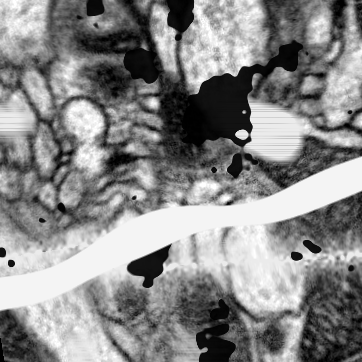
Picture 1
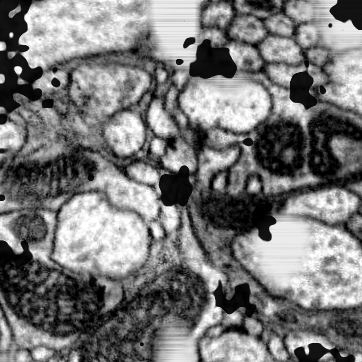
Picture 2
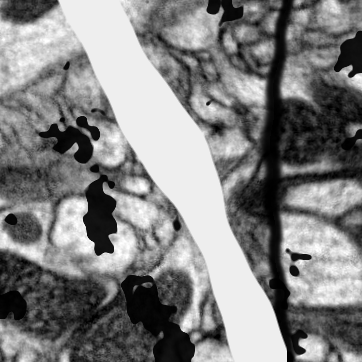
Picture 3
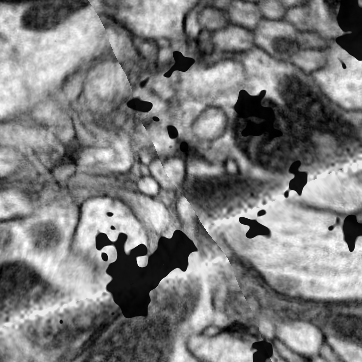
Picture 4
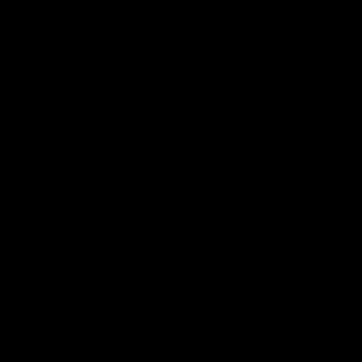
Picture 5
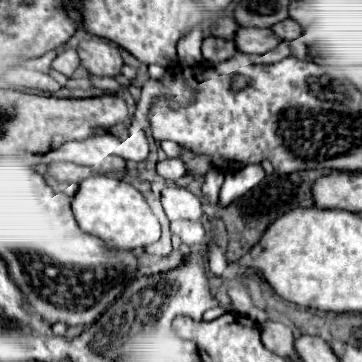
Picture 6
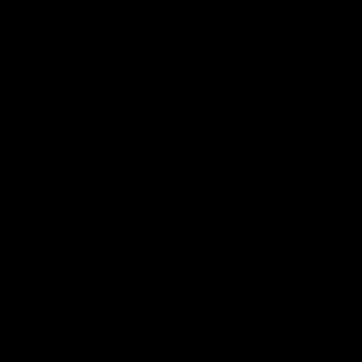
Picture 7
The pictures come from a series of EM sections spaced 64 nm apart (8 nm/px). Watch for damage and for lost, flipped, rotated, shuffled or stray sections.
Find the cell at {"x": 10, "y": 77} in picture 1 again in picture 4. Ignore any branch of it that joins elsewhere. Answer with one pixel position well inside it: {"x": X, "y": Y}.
{"x": 308, "y": 39}

